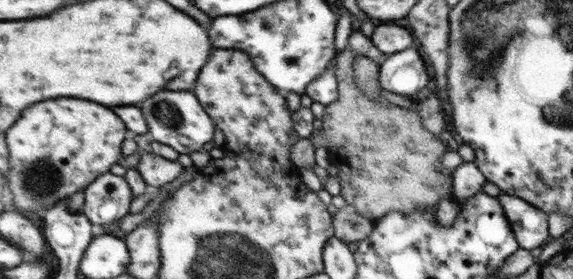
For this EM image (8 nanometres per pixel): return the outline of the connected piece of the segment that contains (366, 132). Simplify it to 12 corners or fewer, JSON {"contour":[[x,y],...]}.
{"contour":[[347,48],[338,96],[308,140],[345,165],[363,219],[431,211],[445,147],[407,111],[365,96]]}

